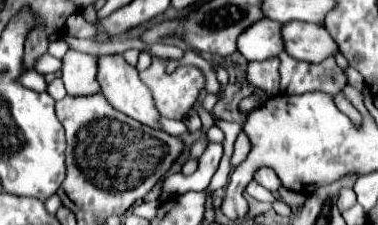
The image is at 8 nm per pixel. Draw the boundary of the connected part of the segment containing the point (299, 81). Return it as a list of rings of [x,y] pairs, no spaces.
[[[281,53],[279,59],[281,59],[281,67],[279,67],[281,93],[289,93],[289,95],[301,95],[307,91],[331,93],[337,107],[343,113],[347,113],[355,125],[361,125],[359,111],[341,93],[341,89],[347,85],[347,79],[343,75],[343,69],[337,67],[333,57],[327,57],[327,61],[321,61],[319,65],[297,61],[287,53]]]

